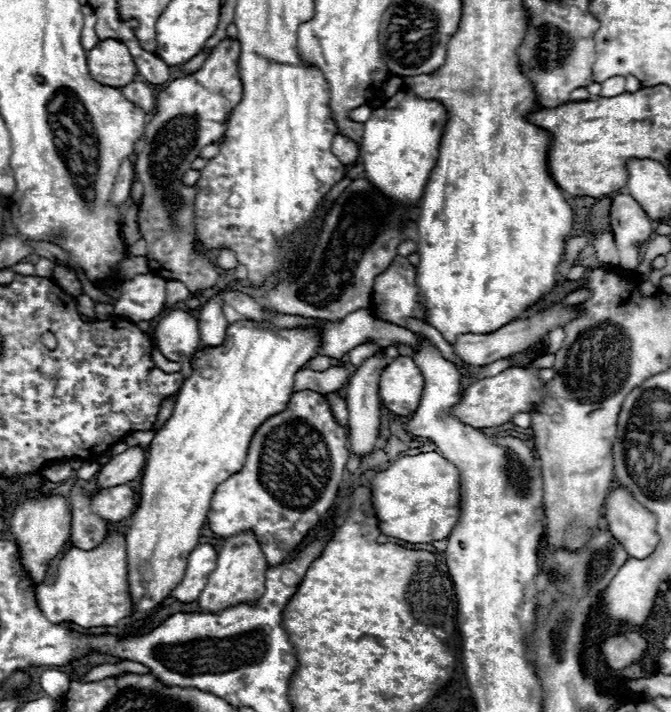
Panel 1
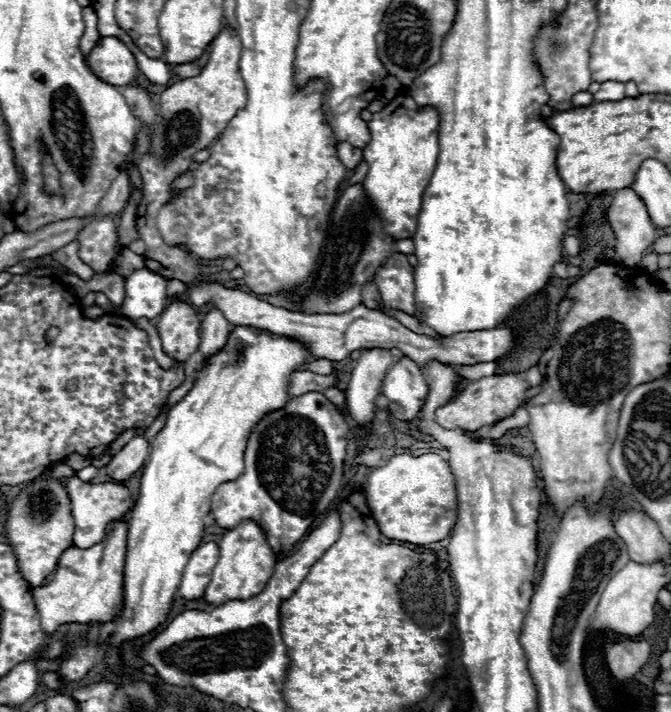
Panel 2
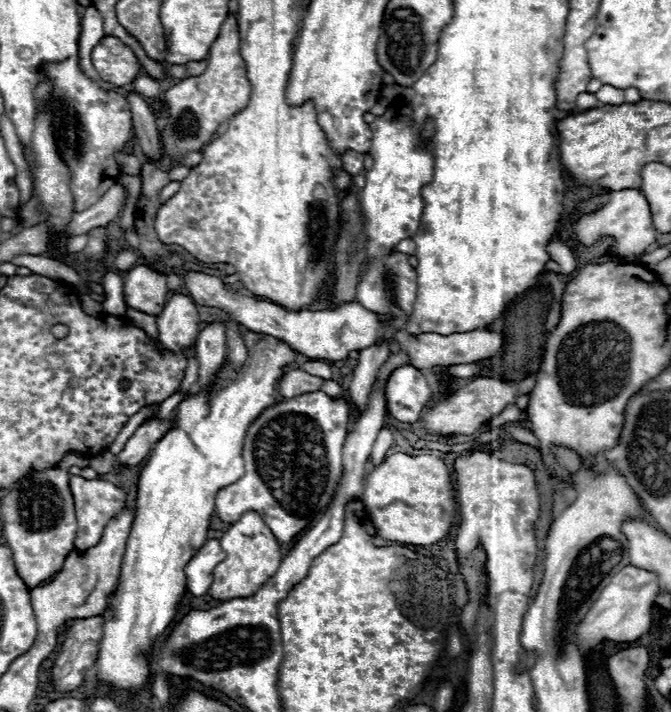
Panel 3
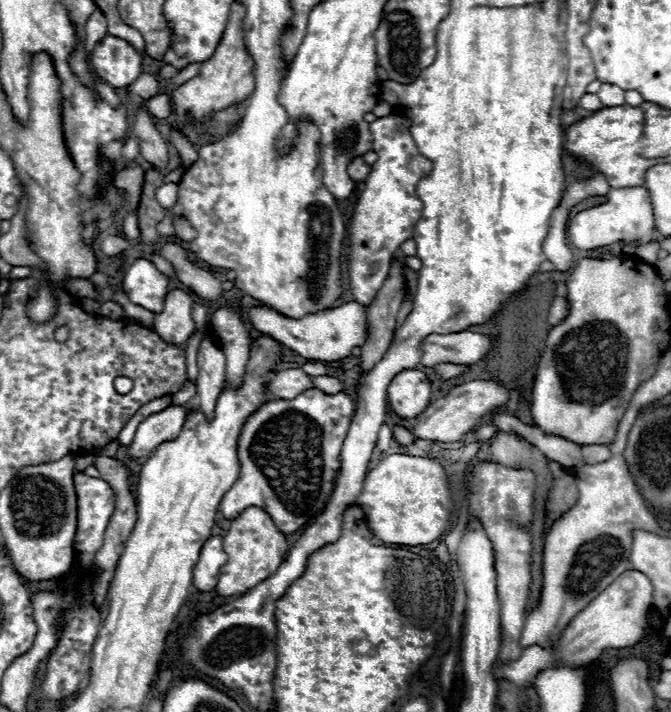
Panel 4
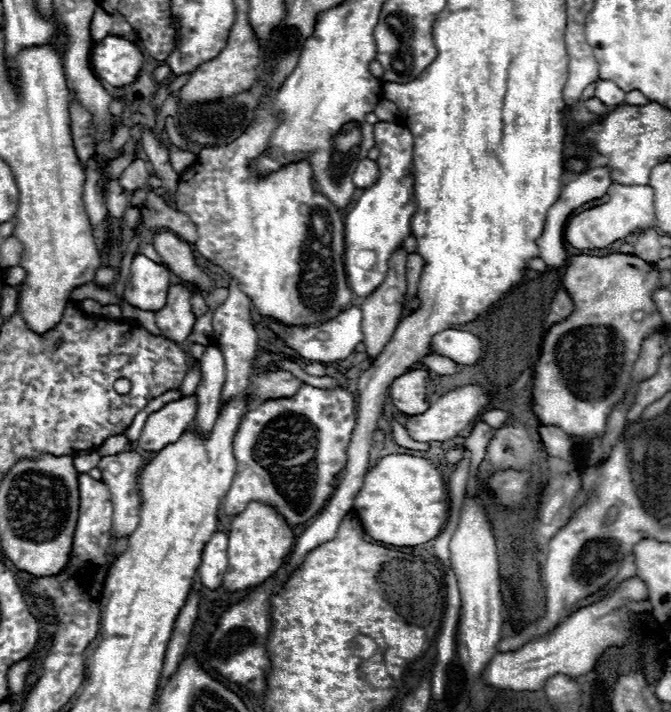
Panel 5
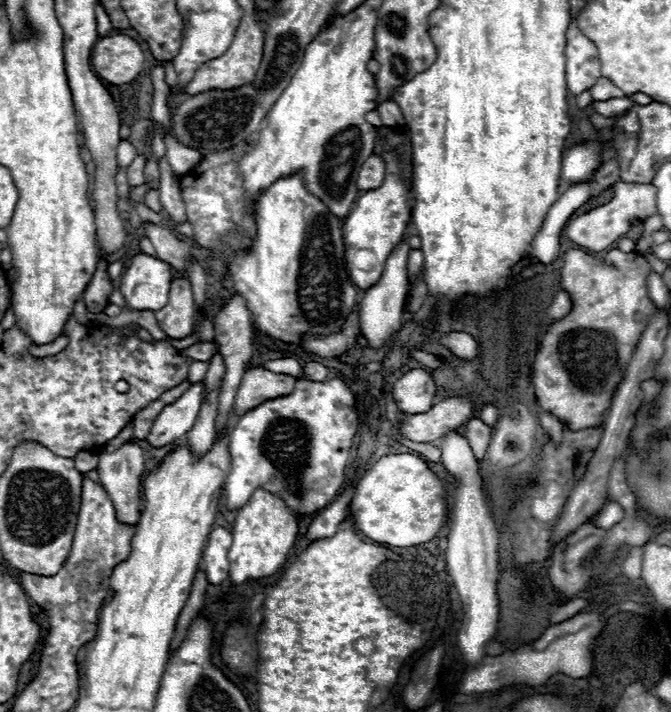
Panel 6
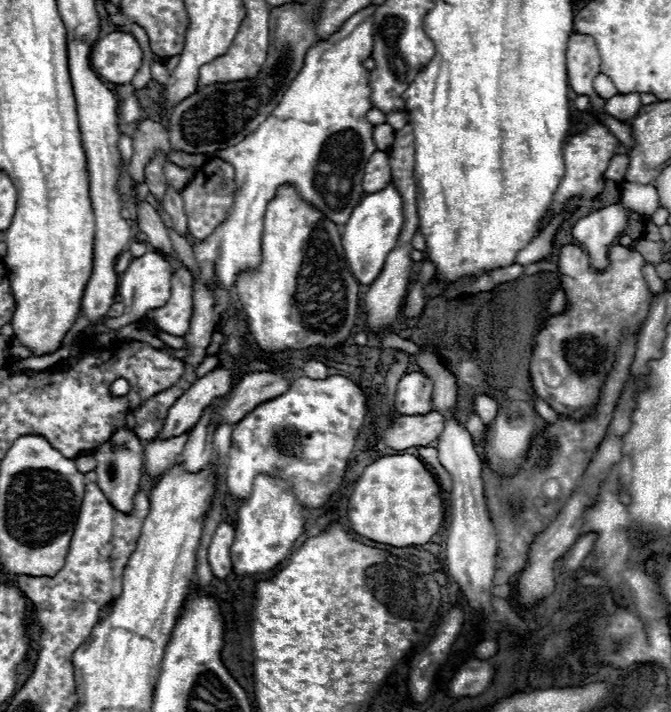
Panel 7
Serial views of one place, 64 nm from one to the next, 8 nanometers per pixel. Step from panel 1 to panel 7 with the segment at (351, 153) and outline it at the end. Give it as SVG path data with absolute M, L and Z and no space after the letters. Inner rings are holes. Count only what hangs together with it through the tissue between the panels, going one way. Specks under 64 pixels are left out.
M374 152L372 160L368 160L364 170L364 190L366 192L380 192L384 190L392 180L392 170L388 164L386 152Z

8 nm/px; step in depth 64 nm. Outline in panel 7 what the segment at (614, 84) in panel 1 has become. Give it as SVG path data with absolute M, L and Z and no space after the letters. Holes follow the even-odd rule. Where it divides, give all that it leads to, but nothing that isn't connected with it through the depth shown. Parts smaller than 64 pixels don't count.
M598 74L596 80L594 80L594 84L596 84L596 92L600 92L600 96L604 96L604 98L612 98L612 96L620 94L606 74Z

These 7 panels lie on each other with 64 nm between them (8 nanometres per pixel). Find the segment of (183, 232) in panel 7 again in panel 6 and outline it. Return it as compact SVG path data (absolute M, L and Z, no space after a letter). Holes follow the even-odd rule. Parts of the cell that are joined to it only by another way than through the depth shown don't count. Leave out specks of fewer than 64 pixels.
M166 158L160 160L160 202L164 206L164 210L178 222L182 224L186 220L186 212L184 212L184 202L180 196L180 186L178 182L172 178L172 168L166 162Z

